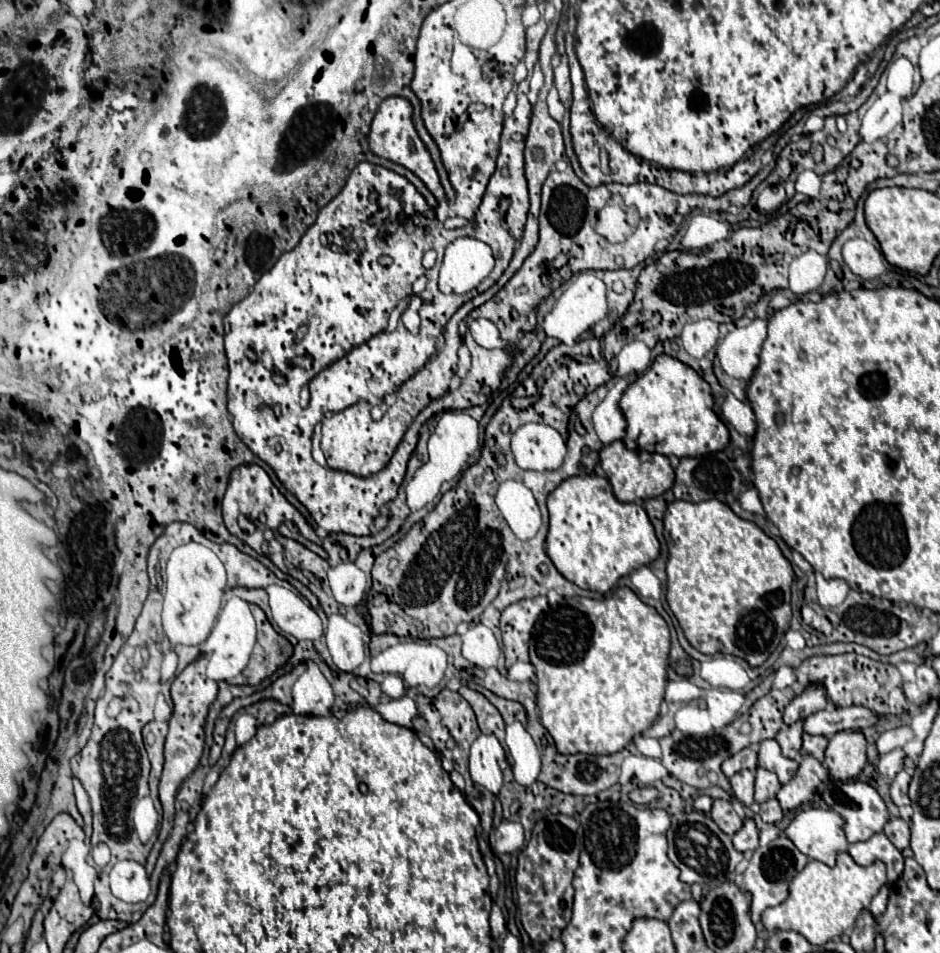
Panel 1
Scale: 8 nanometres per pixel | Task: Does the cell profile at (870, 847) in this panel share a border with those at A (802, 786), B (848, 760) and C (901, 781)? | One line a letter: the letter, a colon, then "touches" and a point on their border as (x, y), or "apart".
A: apart
B: apart
C: apart

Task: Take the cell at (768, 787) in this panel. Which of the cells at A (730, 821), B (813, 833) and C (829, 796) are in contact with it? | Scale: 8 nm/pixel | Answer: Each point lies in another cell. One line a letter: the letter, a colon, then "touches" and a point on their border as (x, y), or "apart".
A: apart
B: apart
C: apart

